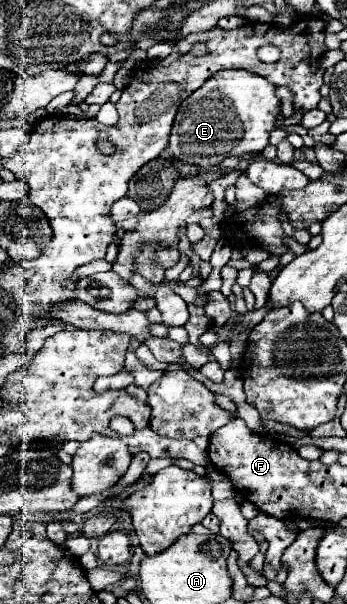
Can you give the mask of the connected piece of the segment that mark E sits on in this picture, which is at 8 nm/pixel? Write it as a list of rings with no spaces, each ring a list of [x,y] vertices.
[[[220,71],[214,73],[200,89],[196,89],[178,109],[168,153],[184,163],[192,163],[204,169],[220,163],[220,157],[260,153],[270,131],[276,129],[276,119],[280,115],[280,99],[276,97],[276,85],[268,79],[248,73],[248,71]]]

